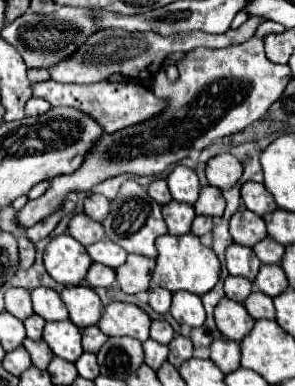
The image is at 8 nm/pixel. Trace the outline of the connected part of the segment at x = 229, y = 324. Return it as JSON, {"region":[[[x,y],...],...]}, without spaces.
{"region":[[[225,298],[223,302],[217,304],[215,322],[217,322],[217,328],[221,330],[221,334],[235,342],[241,342],[255,326],[255,320],[249,316],[247,308],[241,302],[235,302],[229,298]]]}

